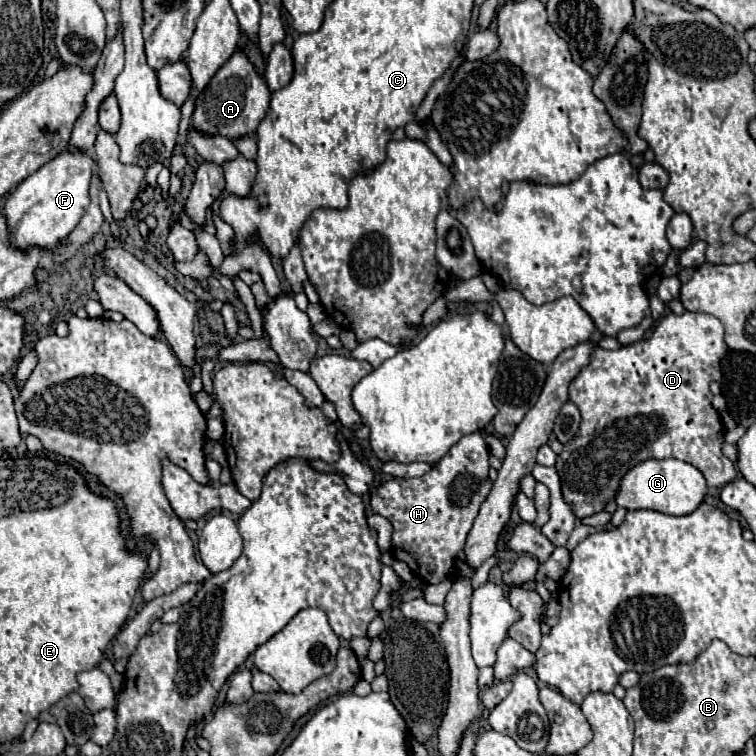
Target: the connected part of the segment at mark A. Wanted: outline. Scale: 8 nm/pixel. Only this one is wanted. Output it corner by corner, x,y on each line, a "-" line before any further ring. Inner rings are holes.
236,49
236,53
218,69
218,73
202,91
200,103
196,103
196,109
192,115
192,125
198,131
210,133
210,135
224,135
234,141
242,135
256,133
258,123
266,117
268,103
270,103
270,91
266,87
266,81
256,73
246,53

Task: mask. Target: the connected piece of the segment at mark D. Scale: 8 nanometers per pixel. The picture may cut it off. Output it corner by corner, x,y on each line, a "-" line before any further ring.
668,313
658,325
656,329
652,331
650,339
642,339
642,341
636,341
632,345
626,345
626,347
620,347
616,351
606,351
606,349
600,349
596,347
594,353
590,355
590,365
586,365
586,369
580,369
578,377
574,377
574,381
570,381
570,401
580,409
582,413
582,423
580,423
580,429
576,433
574,439
570,439
566,445
564,445
564,451
558,455
556,459
556,469
558,469
558,477
562,477
562,497
566,497
566,501
570,501
570,505
574,505
574,515
582,521
584,517
590,517
594,513
600,513
604,511
604,507
614,501
616,493
618,493
618,485
622,481
622,477
638,463
646,461
646,459
680,459
680,461
686,461
690,465
694,465
706,479
708,487
722,487
726,483
730,483
734,477
736,477
736,469
732,465
730,459
726,459
722,455
722,443
724,443
724,427
722,427
722,421
720,421
720,415
718,411
712,407
712,393
710,393
710,383
712,381
720,381
723,379
722,371
720,371
720,361
724,359
728,347
724,343
724,327
722,323
712,317
712,315
706,315
706,313
682,313
682,315
676,315
676,313

